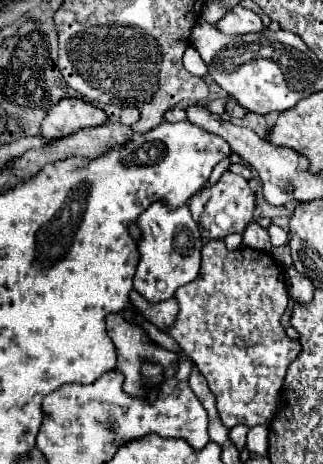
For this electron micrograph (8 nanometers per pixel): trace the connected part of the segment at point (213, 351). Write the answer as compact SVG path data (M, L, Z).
M209 240L203 244L201 256L201 276L175 292L179 314L173 322L173 328L167 328L165 334L169 334L199 366L211 392L215 394L219 418L225 428L233 428L237 424L247 428L267 428L279 412L279 406L283 408L283 398L279 396L283 388L283 376L291 360L301 354L301 344L291 340L281 326L281 316L289 304L285 268L269 252L253 250L245 244L241 244L237 250L227 250L223 240Z

